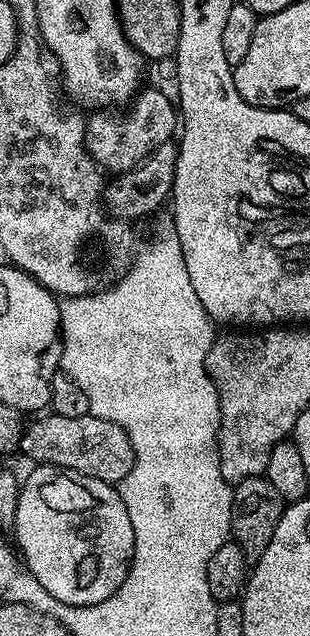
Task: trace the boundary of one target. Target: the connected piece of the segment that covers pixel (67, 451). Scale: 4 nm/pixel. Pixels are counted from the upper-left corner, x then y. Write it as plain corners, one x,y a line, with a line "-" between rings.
50,412
49,417
41,417
24,426
21,434
20,452
26,453
33,463
54,465
83,475
91,475
100,481
120,483
133,466
131,439
115,423
107,419
88,417
68,417

